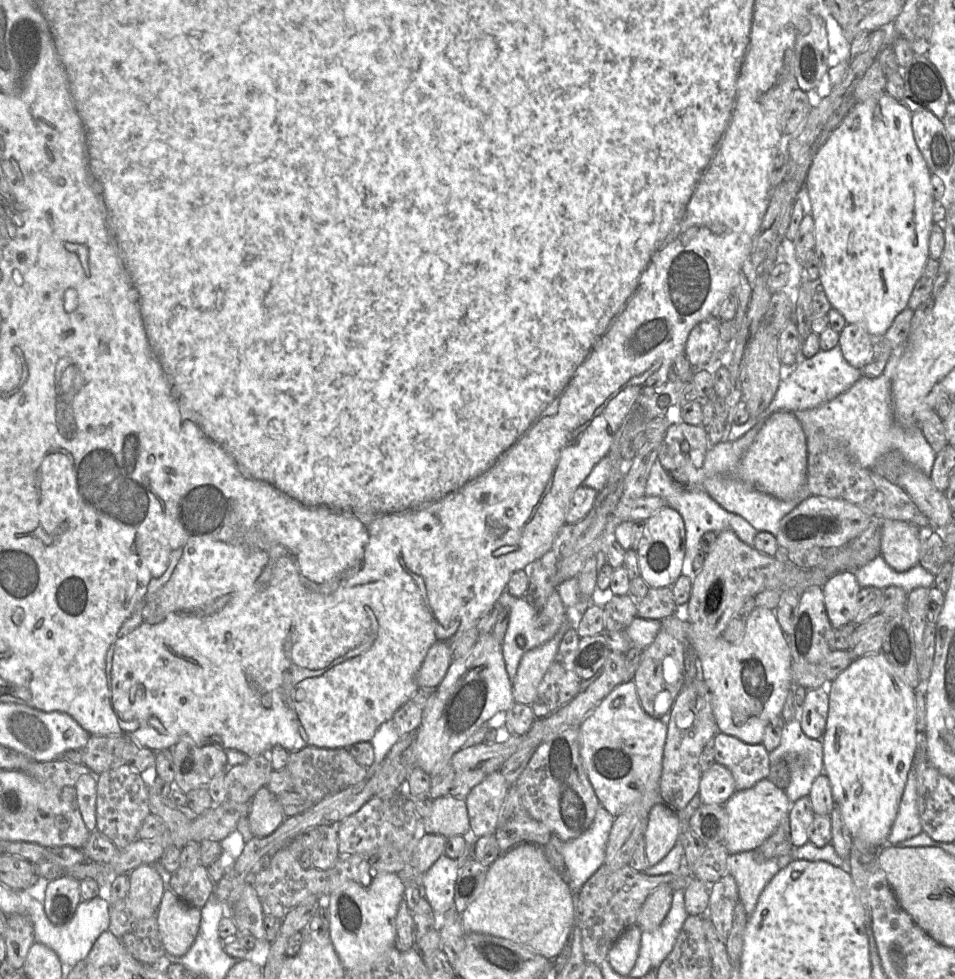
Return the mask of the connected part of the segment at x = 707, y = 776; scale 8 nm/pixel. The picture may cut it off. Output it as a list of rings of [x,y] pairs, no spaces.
[[[714,763],[702,773],[699,796],[704,805],[724,805],[736,791],[735,780],[728,768]]]

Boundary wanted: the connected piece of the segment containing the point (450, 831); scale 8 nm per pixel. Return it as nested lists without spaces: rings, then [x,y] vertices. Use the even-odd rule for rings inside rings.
[[[444,796],[433,799],[430,814],[422,819],[421,832],[427,834],[439,834],[447,839],[456,835],[471,838],[472,832],[465,799],[454,796]]]

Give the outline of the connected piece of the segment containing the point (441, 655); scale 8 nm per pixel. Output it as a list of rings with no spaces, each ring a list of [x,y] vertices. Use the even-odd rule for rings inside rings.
[[[438,641],[428,650],[416,675],[420,688],[436,688],[444,679],[452,663],[449,643]]]

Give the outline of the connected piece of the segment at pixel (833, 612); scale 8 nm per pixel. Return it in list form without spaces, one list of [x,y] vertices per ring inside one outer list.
[[[855,571],[838,573],[823,585],[824,605],[833,628],[852,623],[860,589]]]

